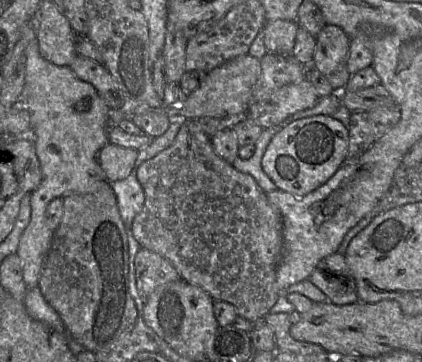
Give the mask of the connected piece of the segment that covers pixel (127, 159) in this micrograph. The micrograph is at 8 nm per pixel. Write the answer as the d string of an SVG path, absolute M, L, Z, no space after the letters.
M108 142L100 149L97 160L109 182L126 178L134 168L138 150Z

